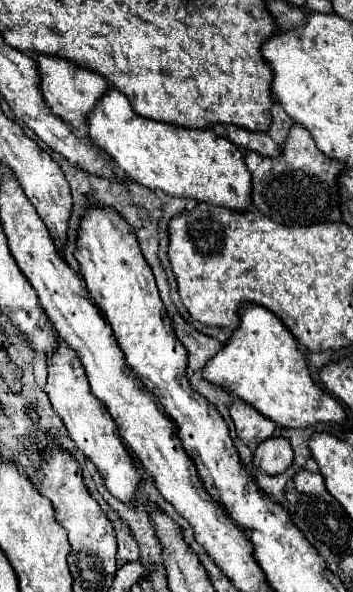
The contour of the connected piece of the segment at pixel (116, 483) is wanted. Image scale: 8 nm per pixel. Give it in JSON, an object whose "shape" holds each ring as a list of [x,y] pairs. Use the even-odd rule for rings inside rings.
{"shape":[[[59,341],[57,351],[51,357],[47,357],[47,371],[49,371],[49,375],[47,375],[45,391],[51,399],[51,405],[53,405],[55,413],[63,419],[71,441],[75,443],[77,449],[81,449],[85,453],[87,459],[91,459],[95,463],[107,491],[117,501],[133,505],[137,487],[143,481],[143,469],[133,461],[127,447],[119,439],[117,425],[111,419],[105,405],[91,393],[85,371],[83,371],[83,365],[79,363],[75,351],[69,349],[63,341]]]}

